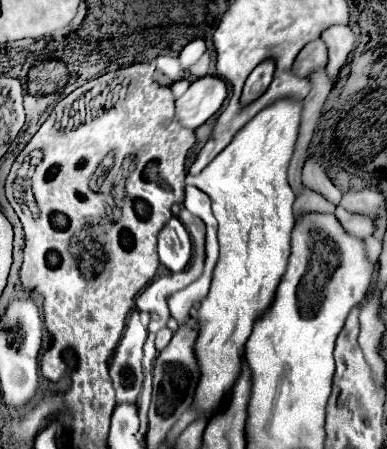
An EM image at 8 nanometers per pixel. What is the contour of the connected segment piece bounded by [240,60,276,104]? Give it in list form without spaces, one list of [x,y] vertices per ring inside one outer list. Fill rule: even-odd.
[[[264,60],[260,66],[256,66],[252,70],[252,74],[248,76],[246,84],[244,84],[244,92],[242,92],[242,104],[248,104],[252,100],[256,100],[260,94],[266,92],[266,88],[270,86],[272,82],[272,76],[274,76],[274,70],[276,70],[276,64],[274,60]]]

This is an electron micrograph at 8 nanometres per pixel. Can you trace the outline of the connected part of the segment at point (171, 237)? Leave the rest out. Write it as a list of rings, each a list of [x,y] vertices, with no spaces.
[[[170,218],[158,234],[158,256],[170,272],[182,272],[192,258],[190,234],[178,218]]]

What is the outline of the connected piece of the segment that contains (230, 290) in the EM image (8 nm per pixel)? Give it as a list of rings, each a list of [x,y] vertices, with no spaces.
[[[278,98],[276,104],[272,102],[270,106],[266,106],[264,110],[260,110],[236,136],[234,140],[200,172],[198,175],[187,174],[185,178],[186,185],[196,186],[200,188],[202,192],[206,192],[212,200],[212,212],[218,220],[218,240],[220,240],[220,260],[214,268],[214,278],[212,278],[212,286],[210,286],[210,292],[208,296],[202,300],[200,308],[192,312],[192,316],[196,316],[200,320],[200,336],[196,340],[196,354],[200,358],[200,370],[202,370],[202,378],[200,378],[200,384],[196,388],[196,394],[194,394],[194,406],[208,412],[208,410],[216,410],[224,400],[226,396],[230,394],[232,390],[232,384],[236,382],[238,374],[240,374],[240,358],[244,354],[244,344],[252,332],[252,324],[254,320],[266,310],[266,306],[270,306],[272,298],[274,298],[274,292],[276,292],[276,286],[280,282],[280,278],[284,276],[284,270],[286,270],[286,262],[288,262],[288,256],[290,256],[290,232],[292,232],[292,226],[294,226],[294,214],[292,214],[292,204],[294,204],[294,192],[292,188],[288,186],[288,180],[286,180],[286,172],[288,172],[288,164],[290,164],[290,158],[292,158],[292,152],[294,152],[294,144],[296,144],[296,138],[298,138],[298,128],[300,128],[300,116],[302,116],[302,108],[304,108],[304,102],[302,100],[294,100],[294,98]]]

